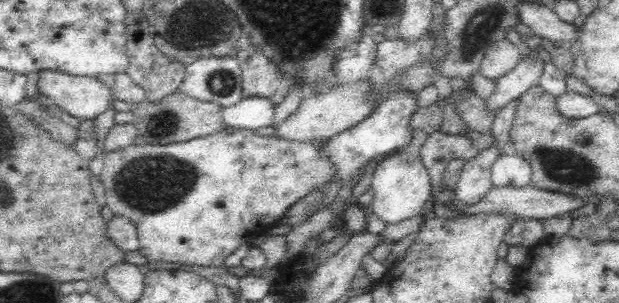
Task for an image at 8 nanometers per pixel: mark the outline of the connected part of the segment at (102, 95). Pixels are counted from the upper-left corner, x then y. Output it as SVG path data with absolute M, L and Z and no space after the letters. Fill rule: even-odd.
M60 69L39 72L37 89L54 98L54 103L66 113L82 120L94 119L112 103L112 91L96 76L72 75Z

